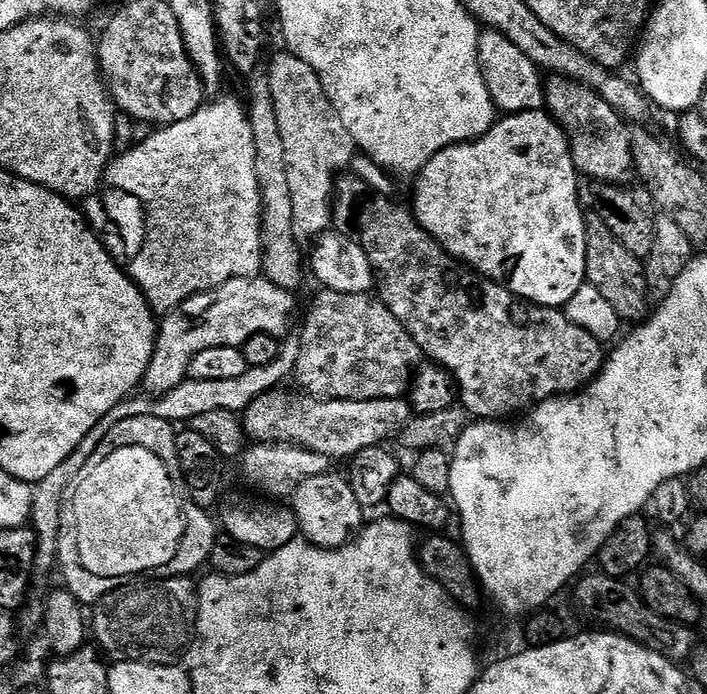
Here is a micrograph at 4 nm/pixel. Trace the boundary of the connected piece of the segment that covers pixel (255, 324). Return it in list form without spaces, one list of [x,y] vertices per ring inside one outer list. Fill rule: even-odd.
[[[264,276],[234,279],[215,289],[216,301],[197,316],[172,316],[165,324],[163,321],[156,338],[154,358],[144,375],[143,391],[159,394],[174,390],[174,386],[189,379],[189,368],[197,354],[211,347],[241,349],[248,337],[256,334],[283,337],[296,312],[296,300],[291,294],[287,287],[278,286]]]

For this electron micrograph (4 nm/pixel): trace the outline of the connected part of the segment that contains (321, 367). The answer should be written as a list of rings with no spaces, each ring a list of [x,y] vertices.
[[[329,290],[321,293],[304,324],[304,333],[298,336],[300,353],[294,376],[300,379],[299,387],[329,400],[403,397],[421,363],[422,351],[415,337],[384,305],[383,299]]]

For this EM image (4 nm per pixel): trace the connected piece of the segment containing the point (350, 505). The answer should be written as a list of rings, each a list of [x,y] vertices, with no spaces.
[[[335,470],[306,478],[291,493],[290,500],[290,507],[296,513],[303,539],[320,548],[341,548],[343,544],[351,542],[366,523],[365,505],[360,504],[355,496],[351,479],[347,475],[339,476]]]

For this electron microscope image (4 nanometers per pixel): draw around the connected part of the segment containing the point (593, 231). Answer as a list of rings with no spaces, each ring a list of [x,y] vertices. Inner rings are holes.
[[[591,219],[587,234],[587,281],[602,293],[602,298],[614,307],[623,321],[638,322],[647,317],[650,310],[646,300],[646,278],[641,257],[634,255],[618,242],[616,236],[604,224],[603,219]]]

